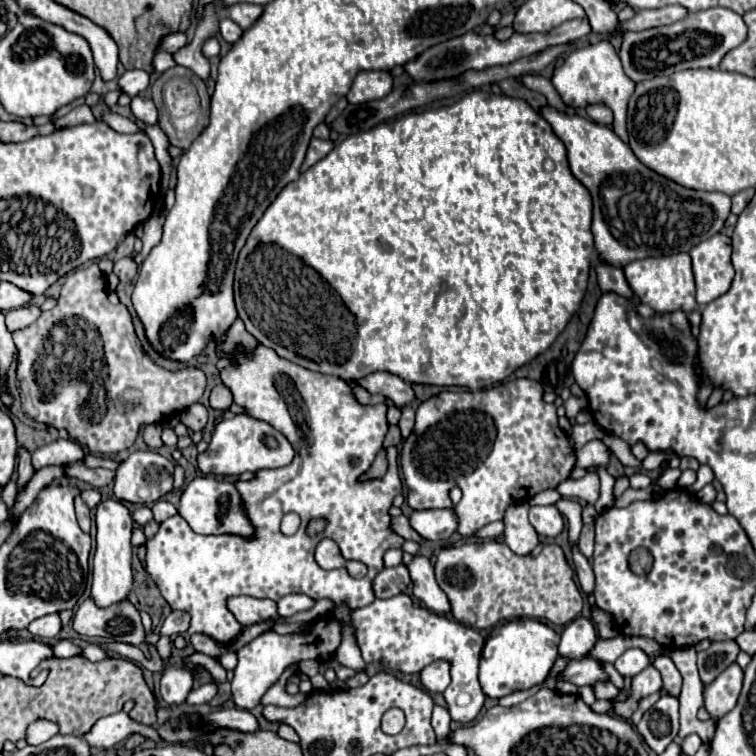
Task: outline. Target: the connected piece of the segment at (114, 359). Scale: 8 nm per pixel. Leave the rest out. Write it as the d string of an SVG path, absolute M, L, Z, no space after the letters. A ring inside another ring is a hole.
M94 261L68 272L58 298L58 306L50 312L42 312L42 316L34 324L22 330L16 330L12 336L18 350L16 382L20 390L22 412L36 422L54 426L58 430L64 428L74 440L86 446L92 454L116 454L116 452L128 450L134 444L138 430L142 426L158 424L174 416L176 412L178 414L184 412L186 408L190 408L202 398L206 388L206 374L200 368L188 366L172 372L172 370L160 368L158 364L150 360L150 356L140 346L128 308L124 304L112 306L108 302L104 274L100 272L98 263ZM68 316L80 316L86 322L94 324L104 344L104 356L106 356L106 366L110 376L110 398L108 398L106 414L98 422L86 420L80 412L82 404L88 400L88 394L90 394L90 386L86 382L76 378L74 380L62 378L52 392L52 400L44 402L40 398L42 396L40 386L32 378L34 370L38 368L36 366L38 358L44 354L44 342L48 340L48 332L52 330L54 324L62 322Z

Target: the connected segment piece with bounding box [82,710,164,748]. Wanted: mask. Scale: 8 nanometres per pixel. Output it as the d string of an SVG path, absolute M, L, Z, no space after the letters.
M116 712L104 718L98 718L92 728L82 734L82 740L86 740L92 748L112 748L114 744L126 740L130 734L142 734L154 742L164 742L154 726L144 726L134 722L126 712Z

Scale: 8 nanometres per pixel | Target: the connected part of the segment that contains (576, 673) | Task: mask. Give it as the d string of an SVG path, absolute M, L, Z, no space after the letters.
M586 658L584 662L568 662L566 668L560 672L560 678L566 682L572 682L576 686L590 686L592 682L596 682L596 678L600 680L608 680L608 674L596 664L596 660Z

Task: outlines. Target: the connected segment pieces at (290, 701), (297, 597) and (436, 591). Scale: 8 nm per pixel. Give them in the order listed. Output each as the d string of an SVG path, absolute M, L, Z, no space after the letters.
M292 664L286 668L280 680L264 694L264 698L262 698L262 704L276 704L276 706L286 706L286 708L294 708L294 706L298 706L298 704L302 704L304 700L306 700L306 696L308 694L302 694L302 692L298 692L296 696L290 696L286 691L286 683L289 678L296 672L298 669L298 664Z
M288 594L277 602L277 612L280 616L292 616L302 610L310 610L314 606L314 600L306 594Z
M414 556L414 560L408 564L408 570L412 576L412 584L414 584L414 596L422 600L428 606L428 610L442 614L442 616L448 614L450 600L438 586L430 560L424 556Z

